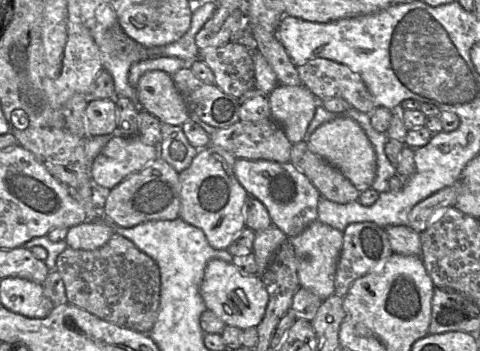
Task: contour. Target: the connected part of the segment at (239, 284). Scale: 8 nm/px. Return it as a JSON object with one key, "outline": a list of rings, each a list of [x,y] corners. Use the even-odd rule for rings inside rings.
{"outline":[[[216,258],[210,260],[205,267],[200,295],[206,310],[214,313],[226,326],[241,330],[258,326],[265,315],[269,300],[268,292],[258,274],[244,274],[232,262]]]}

